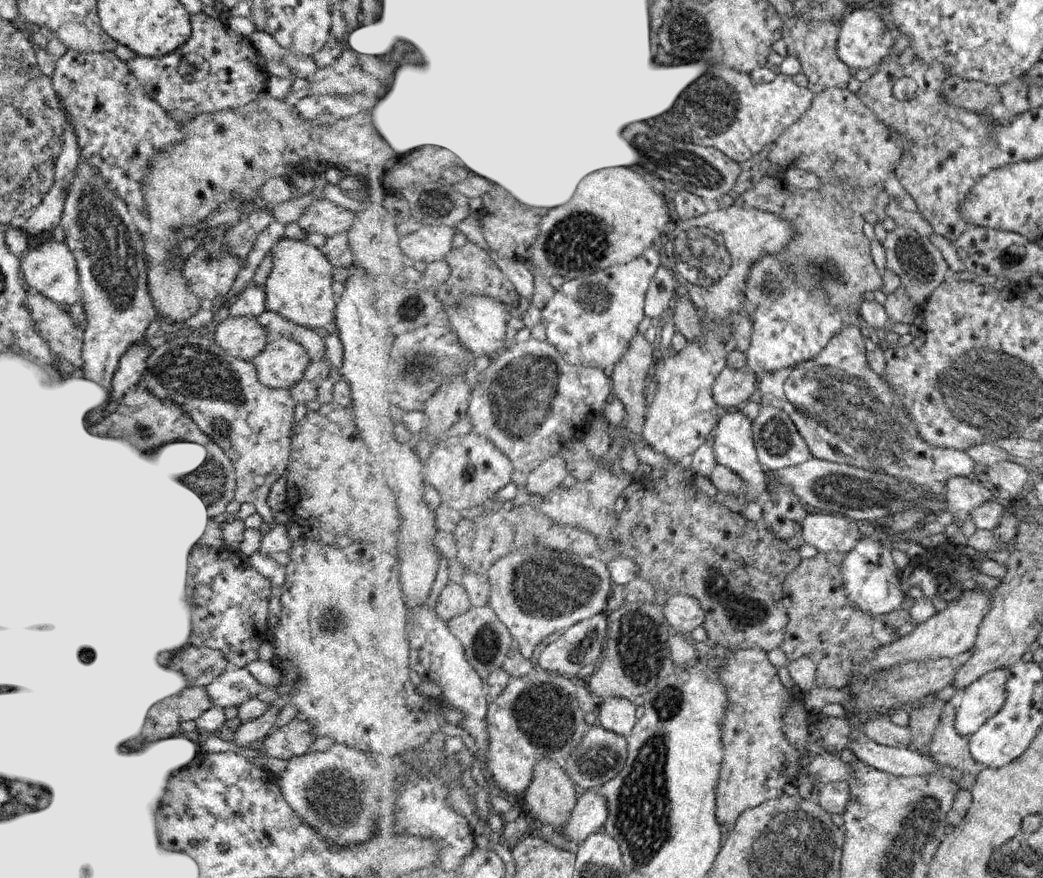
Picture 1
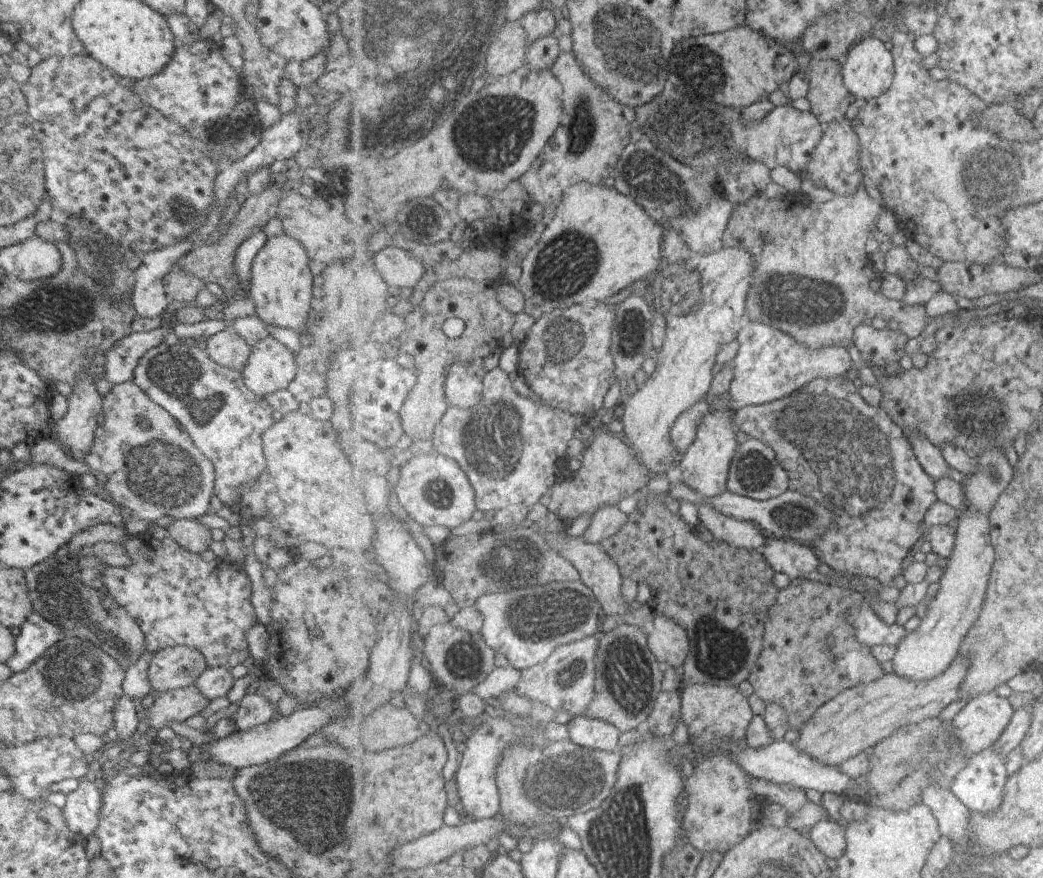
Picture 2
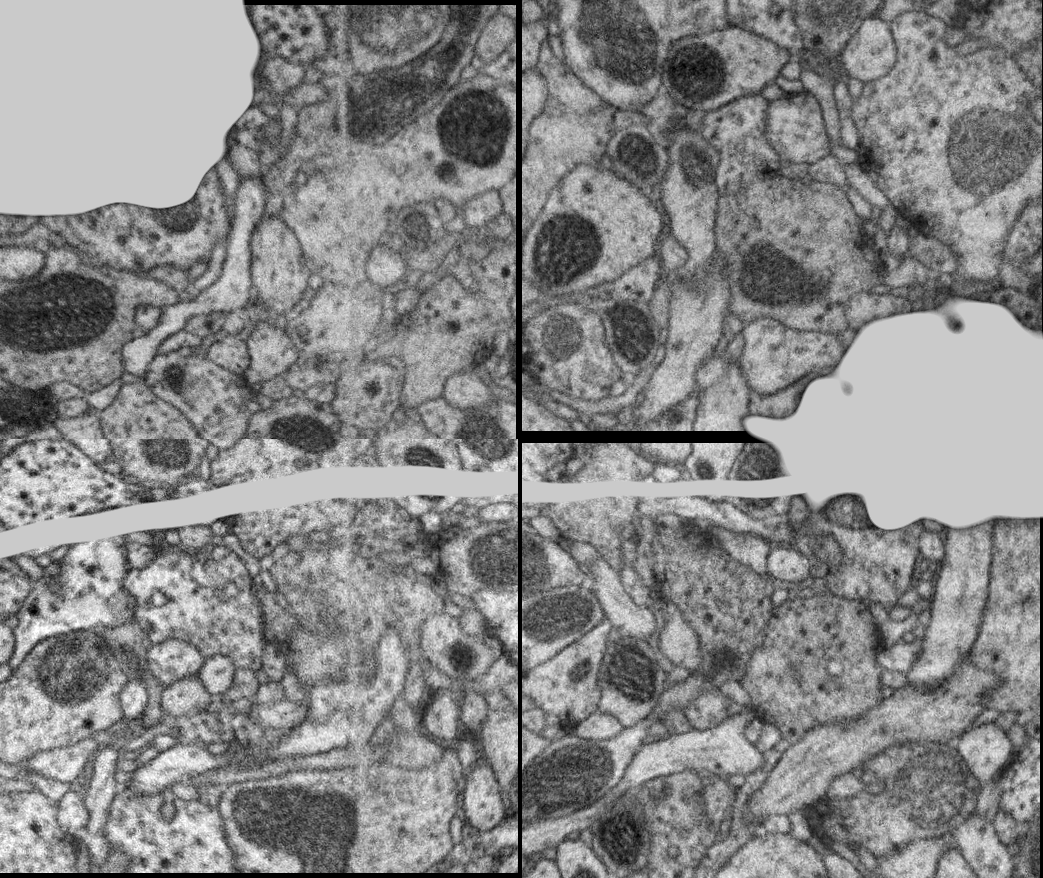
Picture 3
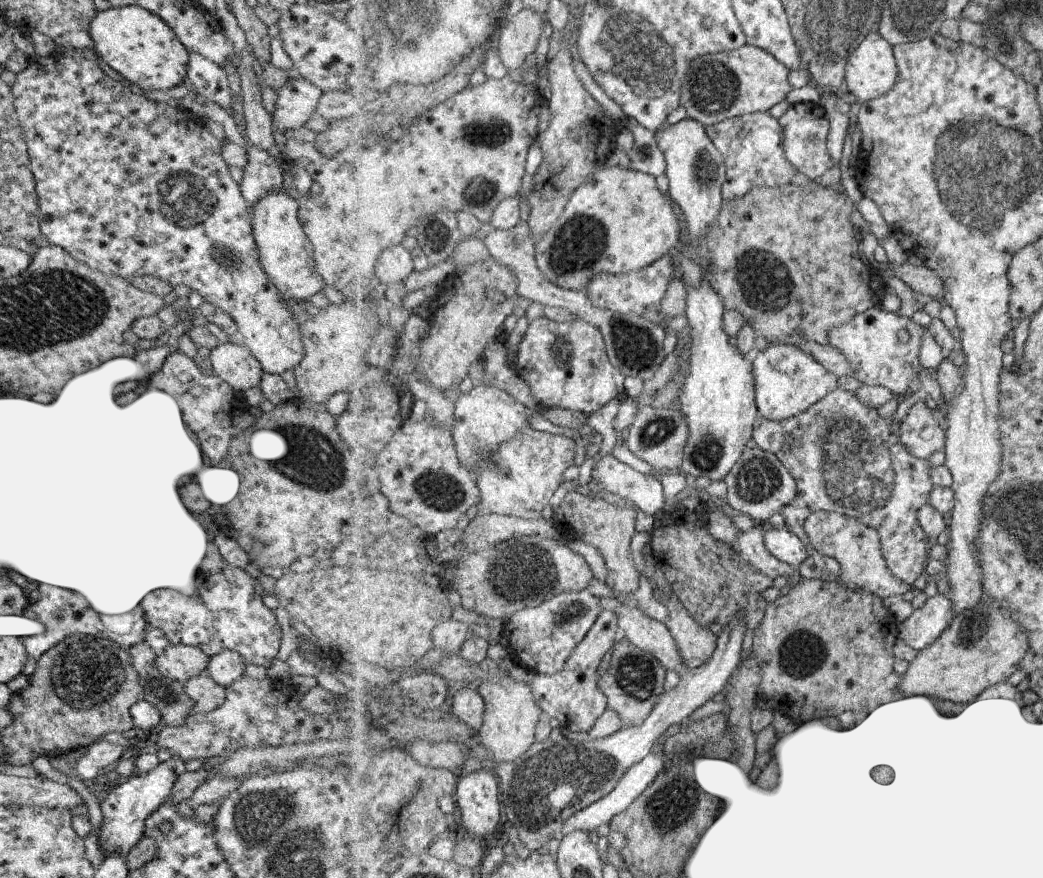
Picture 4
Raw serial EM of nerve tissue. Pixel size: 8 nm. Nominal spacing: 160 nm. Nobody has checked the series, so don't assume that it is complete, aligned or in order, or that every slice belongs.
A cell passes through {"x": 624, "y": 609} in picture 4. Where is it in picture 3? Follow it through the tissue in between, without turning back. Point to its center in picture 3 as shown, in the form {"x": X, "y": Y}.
{"x": 633, "y": 621}

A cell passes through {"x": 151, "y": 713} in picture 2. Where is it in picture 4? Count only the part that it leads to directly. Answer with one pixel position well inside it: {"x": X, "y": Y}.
{"x": 207, "y": 694}

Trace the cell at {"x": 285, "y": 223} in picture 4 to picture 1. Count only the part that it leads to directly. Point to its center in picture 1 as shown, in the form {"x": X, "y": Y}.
{"x": 298, "y": 287}

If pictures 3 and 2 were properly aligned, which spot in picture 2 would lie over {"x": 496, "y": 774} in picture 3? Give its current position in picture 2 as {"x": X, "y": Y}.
{"x": 492, "y": 770}

